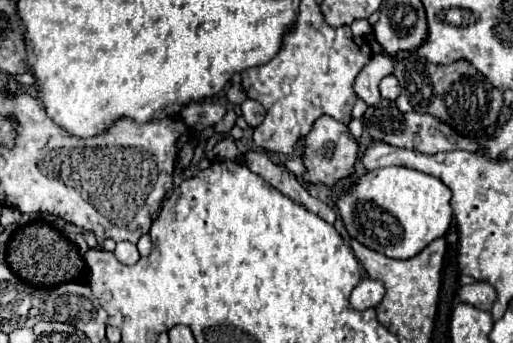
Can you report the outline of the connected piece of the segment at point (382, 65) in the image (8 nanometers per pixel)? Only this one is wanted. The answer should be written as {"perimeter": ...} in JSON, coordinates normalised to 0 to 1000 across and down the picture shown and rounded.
{"perimeter":[[[725,155],[721,178],[706,195],[690,236],[690,271],[702,283],[713,306],[733,306],[741,294],[737,242],[745,224],[760,219],[768,207],[768,178],[749,155]]]}

